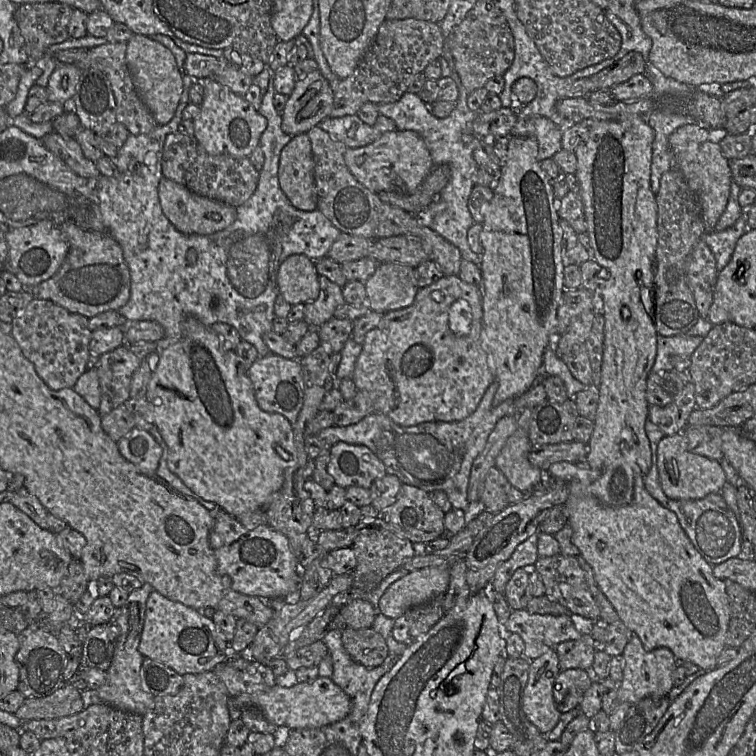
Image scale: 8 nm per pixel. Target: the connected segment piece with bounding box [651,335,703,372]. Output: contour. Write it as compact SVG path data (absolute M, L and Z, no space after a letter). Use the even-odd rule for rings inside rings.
M676 335L657 336L657 354L651 368L652 372L671 371L674 369L672 358L681 356L690 358L696 348L701 344L700 336Z

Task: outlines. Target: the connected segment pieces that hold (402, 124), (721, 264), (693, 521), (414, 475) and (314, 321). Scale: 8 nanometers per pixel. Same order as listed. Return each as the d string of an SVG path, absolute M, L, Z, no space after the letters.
M453 73L451 77L459 89L459 97L455 109L445 118L437 118L431 113L431 107L424 103L418 94L405 92L402 97L391 103L380 103L377 109L380 115L392 119L397 130L414 131L424 140L435 165L447 164L450 168L450 179L438 197L425 209L417 212L418 222L438 232L445 239L457 246L462 258L481 265L481 255L474 253L468 242L468 230L475 223L468 208L468 200L473 186L476 184L478 165L473 157L471 141L477 137L473 131L473 121L478 112L467 105L469 93L462 85L459 77Z
M745 210L742 216L731 227L723 231L711 231L701 236L716 260L718 273L729 263L739 238L748 230Z
M648 417L645 421L645 432L651 447L651 467L648 474L644 476L644 486L648 493L663 507L676 514L679 524L696 550L711 566L716 566L731 558L741 557L744 554L742 529L737 516L729 508L723 496L718 493L696 500L668 498L661 488L657 468L657 447L664 434Z
M494 381L475 412L459 422L424 422L404 427L388 416L374 412L356 424L332 425L321 430L317 436L328 446L338 442L367 446L382 461L387 474L395 475L403 484L418 487L427 493L444 491L452 508L466 513L470 506L468 486L473 462L484 450L496 423L513 409L514 399L493 406L497 389L498 382Z
M319 275L320 293L315 301L305 303L304 320L309 324L308 332L320 328L332 319L335 310L346 303L342 287L326 276Z

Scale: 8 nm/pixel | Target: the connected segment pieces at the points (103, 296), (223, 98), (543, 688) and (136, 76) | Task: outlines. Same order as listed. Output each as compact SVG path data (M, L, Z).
M64 219L64 221L58 221L58 223L69 243L67 256L52 277L30 289L33 297L41 300L51 300L68 311L87 318L92 318L108 310L118 311L128 302L131 286L130 271L119 243L107 232L83 228L70 219Z
M212 77L194 79L203 87L200 113L194 118L194 137L210 155L249 157L259 145L260 137L267 127L267 119L257 112L242 95L236 94Z
M550 649L537 659L530 660L522 708L529 721L543 735L549 733L561 717L553 698L553 686L560 672L555 649Z
M133 34L127 42L126 62L134 87L157 125L167 124L175 114L183 91L183 77L173 54L151 37Z

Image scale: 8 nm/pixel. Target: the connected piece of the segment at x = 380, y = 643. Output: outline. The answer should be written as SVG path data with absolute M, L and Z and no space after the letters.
M372 627L342 630L342 644L350 658L367 668L381 665L389 655L385 639Z

